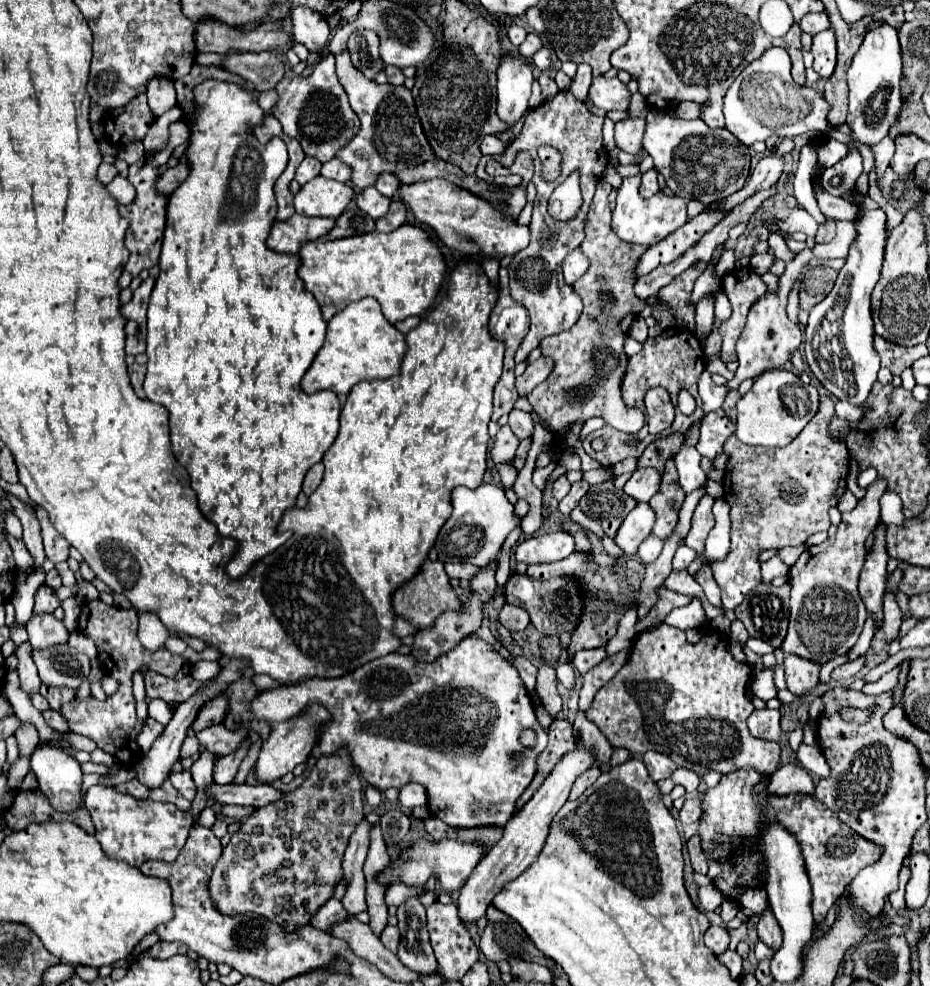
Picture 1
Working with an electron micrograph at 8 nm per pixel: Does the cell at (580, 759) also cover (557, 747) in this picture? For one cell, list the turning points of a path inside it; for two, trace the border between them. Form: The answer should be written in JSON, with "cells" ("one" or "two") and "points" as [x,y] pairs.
{"cells":"two","points":[[517,809],[522,808],[532,798],[539,790],[539,787],[546,781],[546,778],[552,773],[556,764],[566,754],[576,750],[577,745]]}

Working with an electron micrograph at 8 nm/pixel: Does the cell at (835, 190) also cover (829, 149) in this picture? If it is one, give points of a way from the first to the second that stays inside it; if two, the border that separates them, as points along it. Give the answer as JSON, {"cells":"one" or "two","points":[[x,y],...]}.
{"cells":"two","points":[[832,167],[834,166],[834,164],[841,162],[841,159],[844,159],[845,155],[848,155],[848,148]]}

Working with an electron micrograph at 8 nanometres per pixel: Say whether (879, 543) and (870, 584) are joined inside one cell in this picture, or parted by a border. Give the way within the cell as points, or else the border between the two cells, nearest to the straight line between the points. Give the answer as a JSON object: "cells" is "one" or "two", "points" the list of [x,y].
{"cells":"one","points":[[880,564]]}

